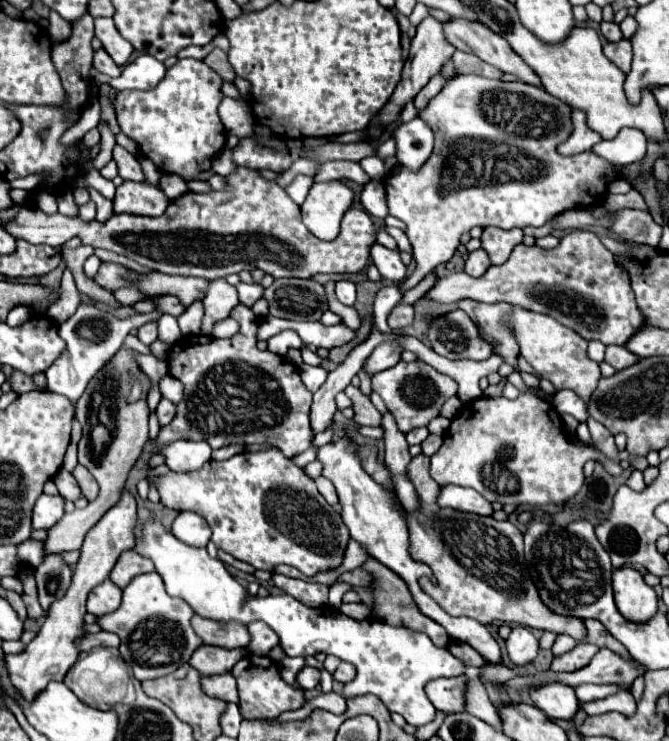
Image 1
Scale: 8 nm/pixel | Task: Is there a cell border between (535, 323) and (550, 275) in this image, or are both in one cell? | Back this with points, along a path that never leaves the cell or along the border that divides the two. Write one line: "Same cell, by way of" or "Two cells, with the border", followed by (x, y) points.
Two cells, with the border (510, 305), (521, 306), (522, 309), (534, 310), (536, 313), (549, 314), (551, 318), (560, 322), (563, 326), (567, 326), (567, 328), (575, 331)

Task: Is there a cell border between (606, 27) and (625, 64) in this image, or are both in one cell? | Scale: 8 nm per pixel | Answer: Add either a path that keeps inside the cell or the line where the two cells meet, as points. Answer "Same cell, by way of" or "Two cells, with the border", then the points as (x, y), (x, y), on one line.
Two cells, with the border (604, 40), (609, 42), (620, 42), (624, 38)

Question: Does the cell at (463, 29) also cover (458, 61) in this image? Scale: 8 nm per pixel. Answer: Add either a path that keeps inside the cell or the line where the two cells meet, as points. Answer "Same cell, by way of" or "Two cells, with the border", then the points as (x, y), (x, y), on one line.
Two cells, with the border (456, 50), (466, 52), (467, 54), (474, 54), (483, 62), (487, 62), (487, 64), (501, 70), (502, 73)

